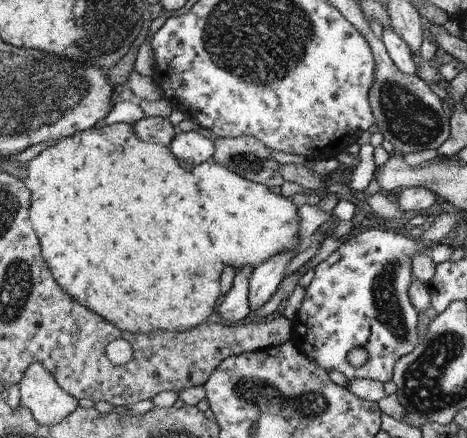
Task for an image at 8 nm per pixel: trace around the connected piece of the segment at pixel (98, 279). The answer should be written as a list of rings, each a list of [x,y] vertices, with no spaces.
[[[123,122],[94,126],[75,134],[57,140],[55,144],[45,148],[28,160],[25,168],[23,184],[29,191],[29,222],[38,240],[41,258],[48,266],[53,280],[76,303],[101,316],[103,320],[113,324],[126,335],[130,333],[155,332],[159,330],[175,330],[183,332],[195,328],[197,324],[206,321],[209,314],[216,309],[215,302],[219,294],[219,274],[224,264],[215,254],[207,234],[199,228],[202,215],[200,214],[200,198],[193,176],[188,168],[182,165],[173,155],[168,146],[159,143],[143,142],[135,136],[133,126]]]

